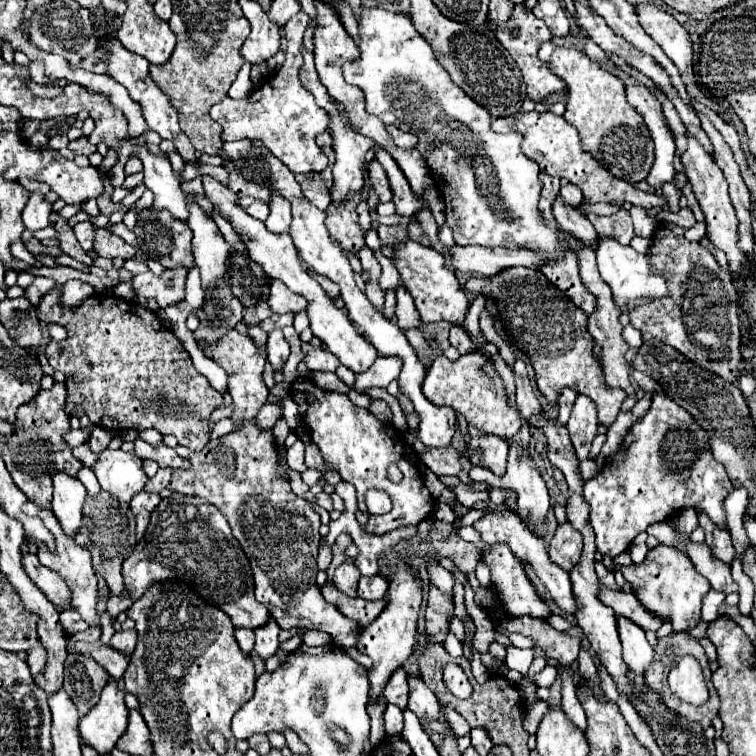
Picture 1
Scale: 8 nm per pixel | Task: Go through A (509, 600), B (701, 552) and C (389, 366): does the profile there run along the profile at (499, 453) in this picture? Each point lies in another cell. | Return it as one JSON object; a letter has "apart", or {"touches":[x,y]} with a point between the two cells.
{"A":"apart","B":"apart","C":"apart"}

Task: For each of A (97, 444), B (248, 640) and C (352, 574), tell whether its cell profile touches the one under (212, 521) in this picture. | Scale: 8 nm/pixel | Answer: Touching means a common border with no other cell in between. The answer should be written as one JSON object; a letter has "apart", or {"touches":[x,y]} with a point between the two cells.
{"A":"apart","B":{"touches":[245,628]},"C":"apart"}

